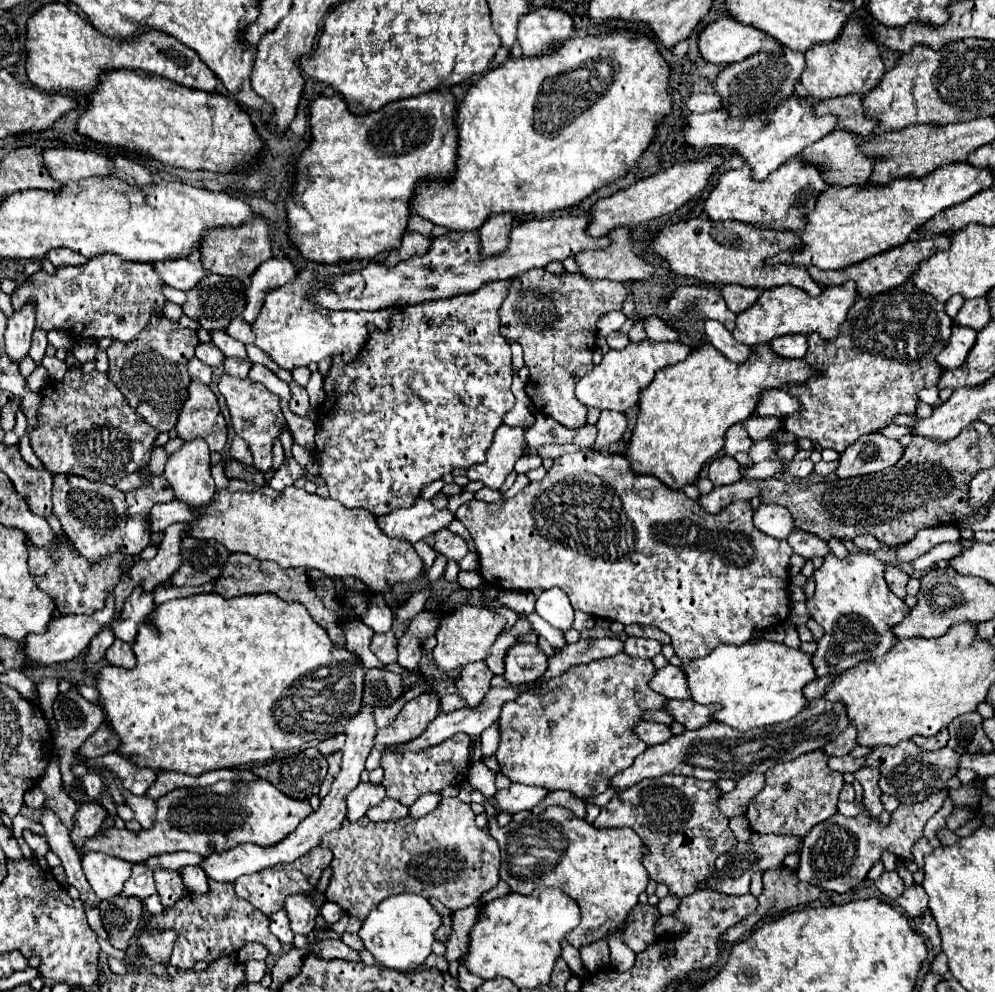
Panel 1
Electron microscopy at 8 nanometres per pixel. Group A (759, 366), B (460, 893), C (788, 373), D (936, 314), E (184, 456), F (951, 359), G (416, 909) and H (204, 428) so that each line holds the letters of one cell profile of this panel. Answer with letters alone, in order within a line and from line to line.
A C
B
D
E
F
G
H

